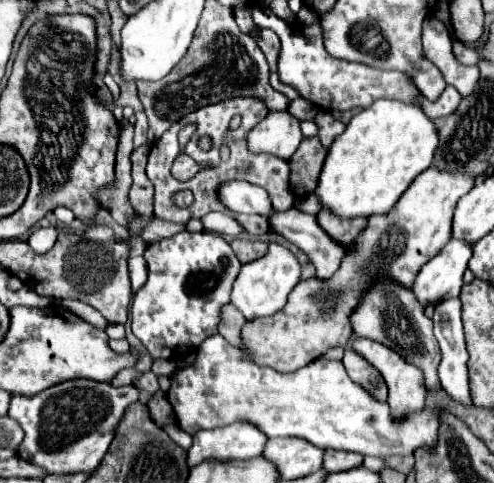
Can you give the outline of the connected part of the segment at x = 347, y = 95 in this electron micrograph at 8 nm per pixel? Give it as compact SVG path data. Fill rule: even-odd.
M258 8L254 12L254 20L258 26L270 26L280 38L280 56L278 56L278 76L282 84L292 86L302 98L316 104L324 110L352 110L366 108L376 98L392 98L404 104L418 106L420 90L414 86L412 76L400 70L378 70L360 62L348 62L340 58L332 58L322 44L322 30L318 24L300 26L286 24L270 8Z

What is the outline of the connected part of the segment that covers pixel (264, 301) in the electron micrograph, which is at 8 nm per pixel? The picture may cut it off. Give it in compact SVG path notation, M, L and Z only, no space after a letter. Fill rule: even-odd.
M270 244L266 256L262 256L260 260L254 260L250 264L242 264L240 274L232 288L230 302L242 312L242 316L246 320L254 320L258 316L260 318L272 316L286 304L288 294L298 284L298 280L300 280L300 264L294 258L294 254L280 244Z

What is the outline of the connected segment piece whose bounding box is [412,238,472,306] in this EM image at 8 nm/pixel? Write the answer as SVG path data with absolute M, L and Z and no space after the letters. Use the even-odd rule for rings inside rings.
M450 240L440 254L422 266L412 292L422 306L436 306L446 296L456 298L462 288L462 274L468 268L472 246L462 240Z

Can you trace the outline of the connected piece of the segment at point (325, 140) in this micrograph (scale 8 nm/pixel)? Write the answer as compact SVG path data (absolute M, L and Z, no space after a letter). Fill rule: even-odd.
M318 112L316 118L314 118L314 124L318 126L318 140L322 142L322 146L330 146L334 136L342 134L344 132L344 124L338 122L330 112Z

